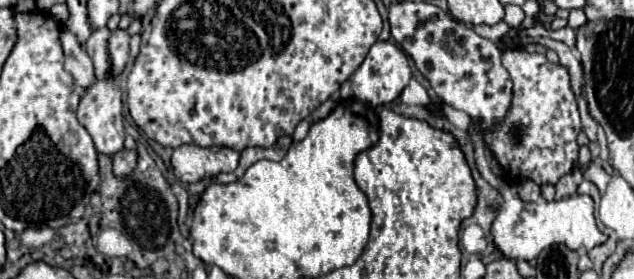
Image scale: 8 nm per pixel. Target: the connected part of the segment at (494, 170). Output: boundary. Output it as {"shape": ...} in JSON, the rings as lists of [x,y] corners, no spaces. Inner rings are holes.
{"shape":[[[470,121],[468,127],[468,135],[472,139],[474,145],[474,157],[476,157],[476,169],[480,171],[480,175],[502,195],[502,207],[492,223],[492,239],[496,249],[512,261],[532,261],[534,257],[538,257],[540,251],[544,251],[546,247],[550,247],[552,243],[564,243],[568,249],[580,249],[582,245],[586,249],[592,249],[600,243],[606,241],[606,235],[596,227],[596,219],[594,219],[594,203],[588,195],[574,195],[568,199],[560,199],[560,201],[536,201],[536,203],[524,203],[518,199],[516,195],[516,187],[512,183],[508,183],[506,179],[502,179],[500,175],[500,167],[492,155],[492,151],[486,147],[484,139],[478,135],[474,121]]]}

